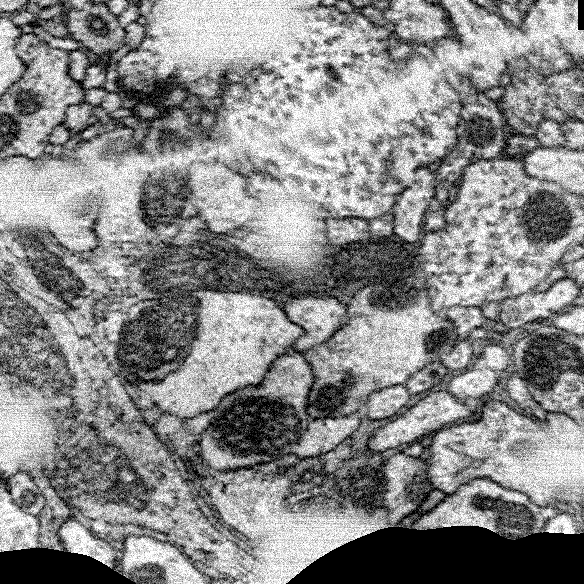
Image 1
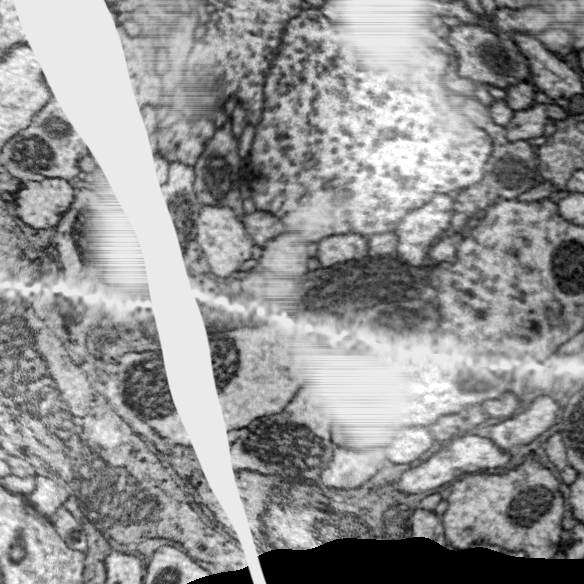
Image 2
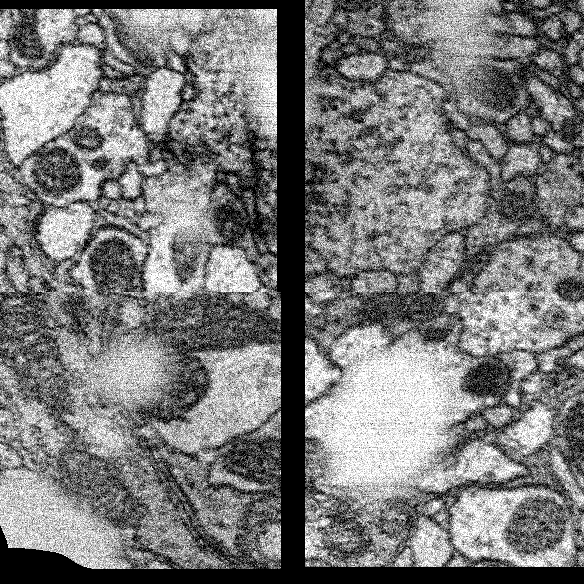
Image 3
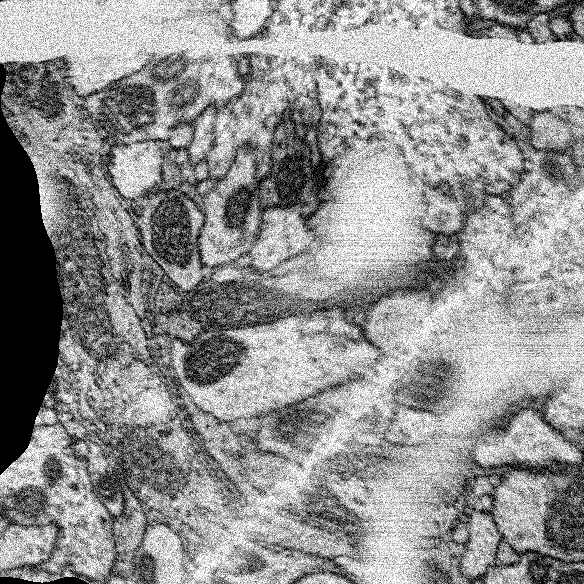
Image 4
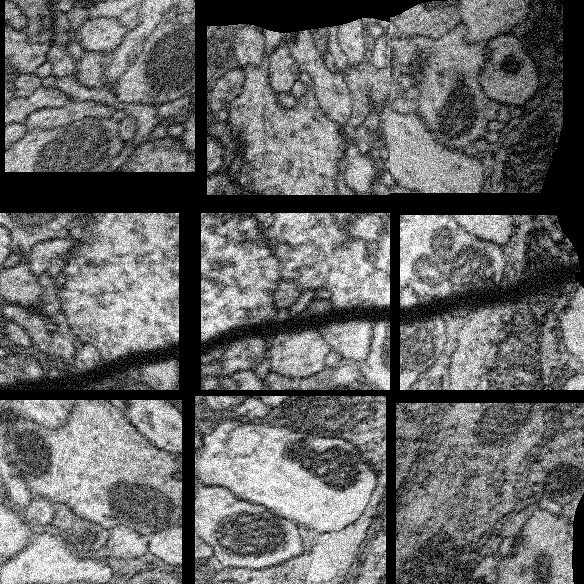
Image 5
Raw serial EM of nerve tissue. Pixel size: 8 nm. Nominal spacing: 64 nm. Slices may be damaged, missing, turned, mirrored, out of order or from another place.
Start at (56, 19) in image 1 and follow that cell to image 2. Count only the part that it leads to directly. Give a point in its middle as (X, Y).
(140, 17)

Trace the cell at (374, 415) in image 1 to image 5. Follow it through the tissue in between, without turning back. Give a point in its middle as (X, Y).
(124, 544)

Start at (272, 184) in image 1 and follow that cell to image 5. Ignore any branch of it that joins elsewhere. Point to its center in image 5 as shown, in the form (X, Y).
(245, 352)

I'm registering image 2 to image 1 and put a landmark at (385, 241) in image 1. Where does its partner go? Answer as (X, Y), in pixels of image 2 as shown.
(383, 256)

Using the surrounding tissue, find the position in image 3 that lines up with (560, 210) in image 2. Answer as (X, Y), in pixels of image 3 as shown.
(560, 241)

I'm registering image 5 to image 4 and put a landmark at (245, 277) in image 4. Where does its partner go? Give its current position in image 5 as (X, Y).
(327, 381)

